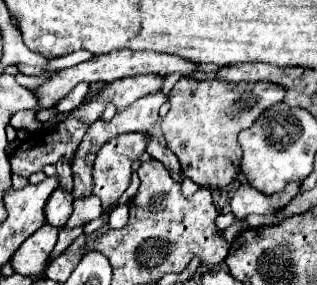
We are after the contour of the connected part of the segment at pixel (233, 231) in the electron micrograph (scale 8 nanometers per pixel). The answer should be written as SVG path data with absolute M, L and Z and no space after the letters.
M241 172L237 176L240 182L237 194L231 200L231 210L237 216L237 224L229 226L225 232L225 238L229 238L231 242L237 238L237 234L245 228L245 216L247 214L275 214L277 210L281 210L285 204L289 204L301 190L301 182L291 182L285 186L283 192L277 194L263 194L259 190L255 190L249 182L247 182L244 174Z

